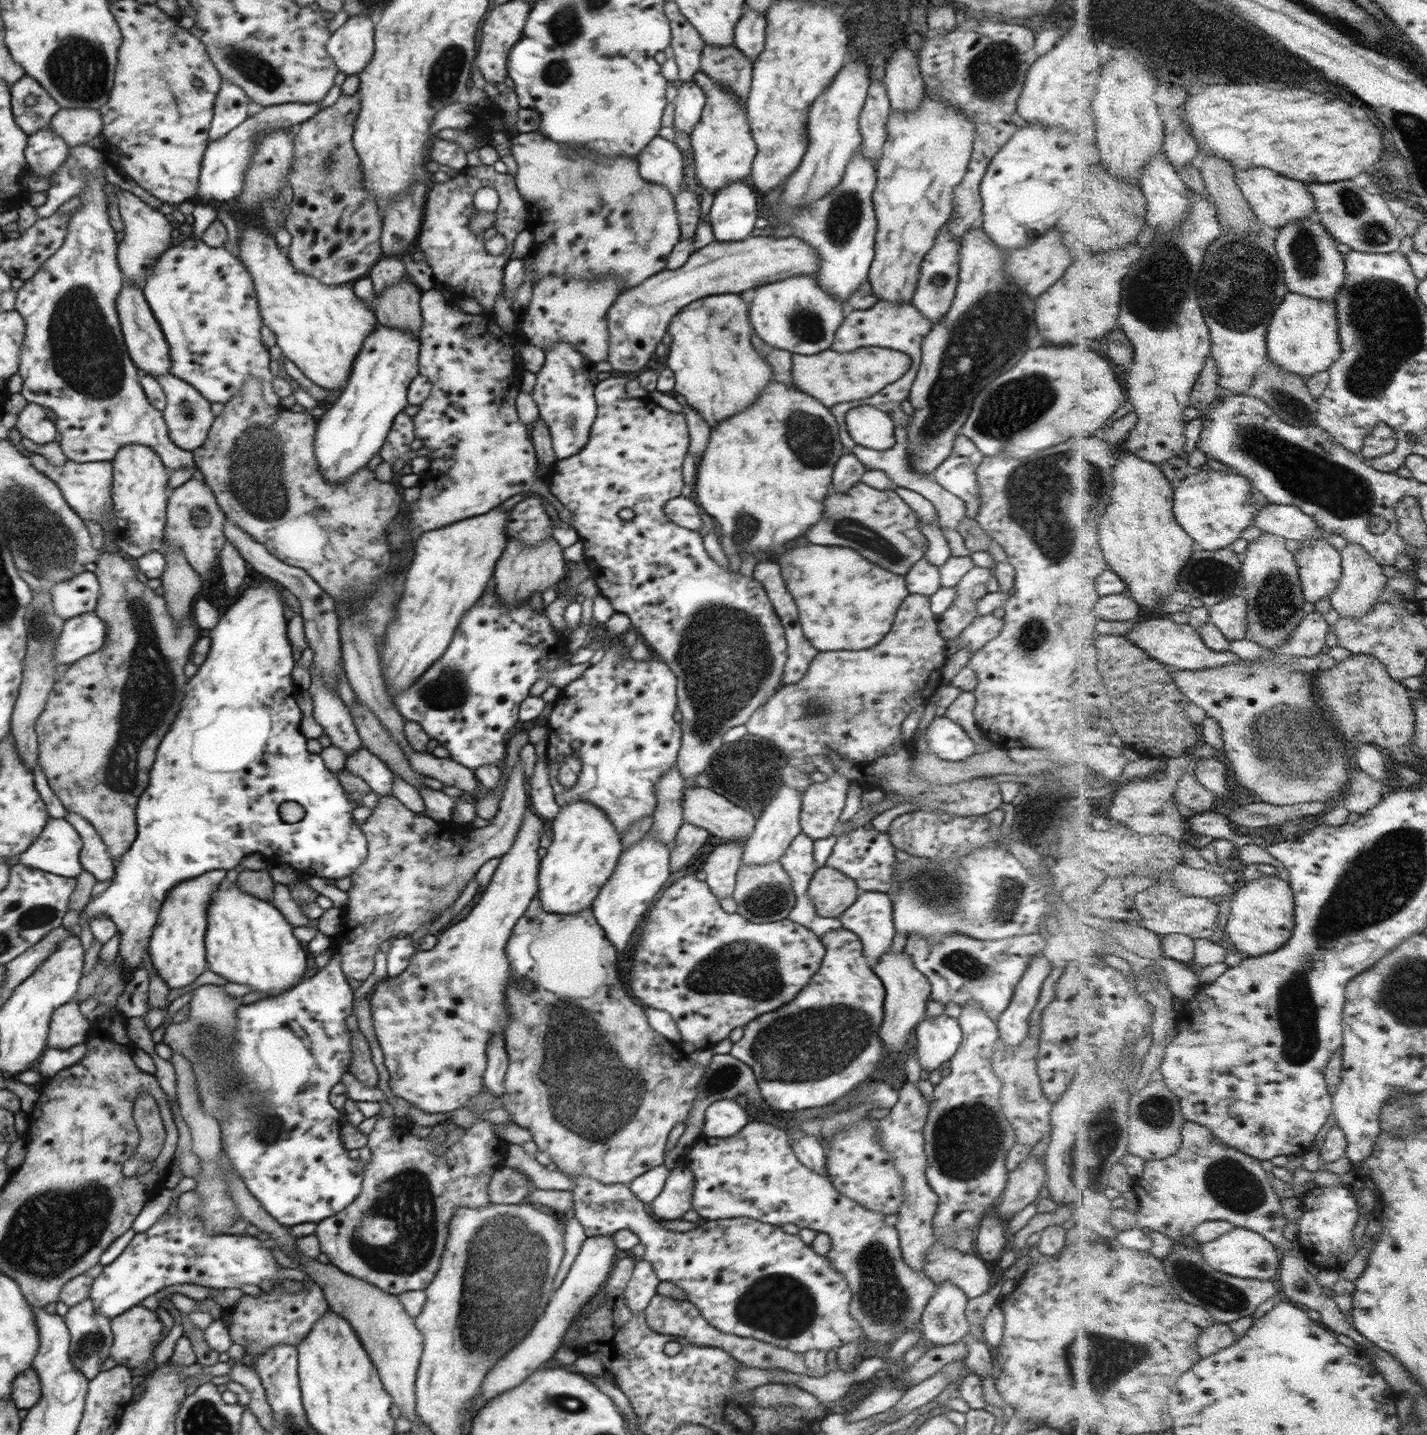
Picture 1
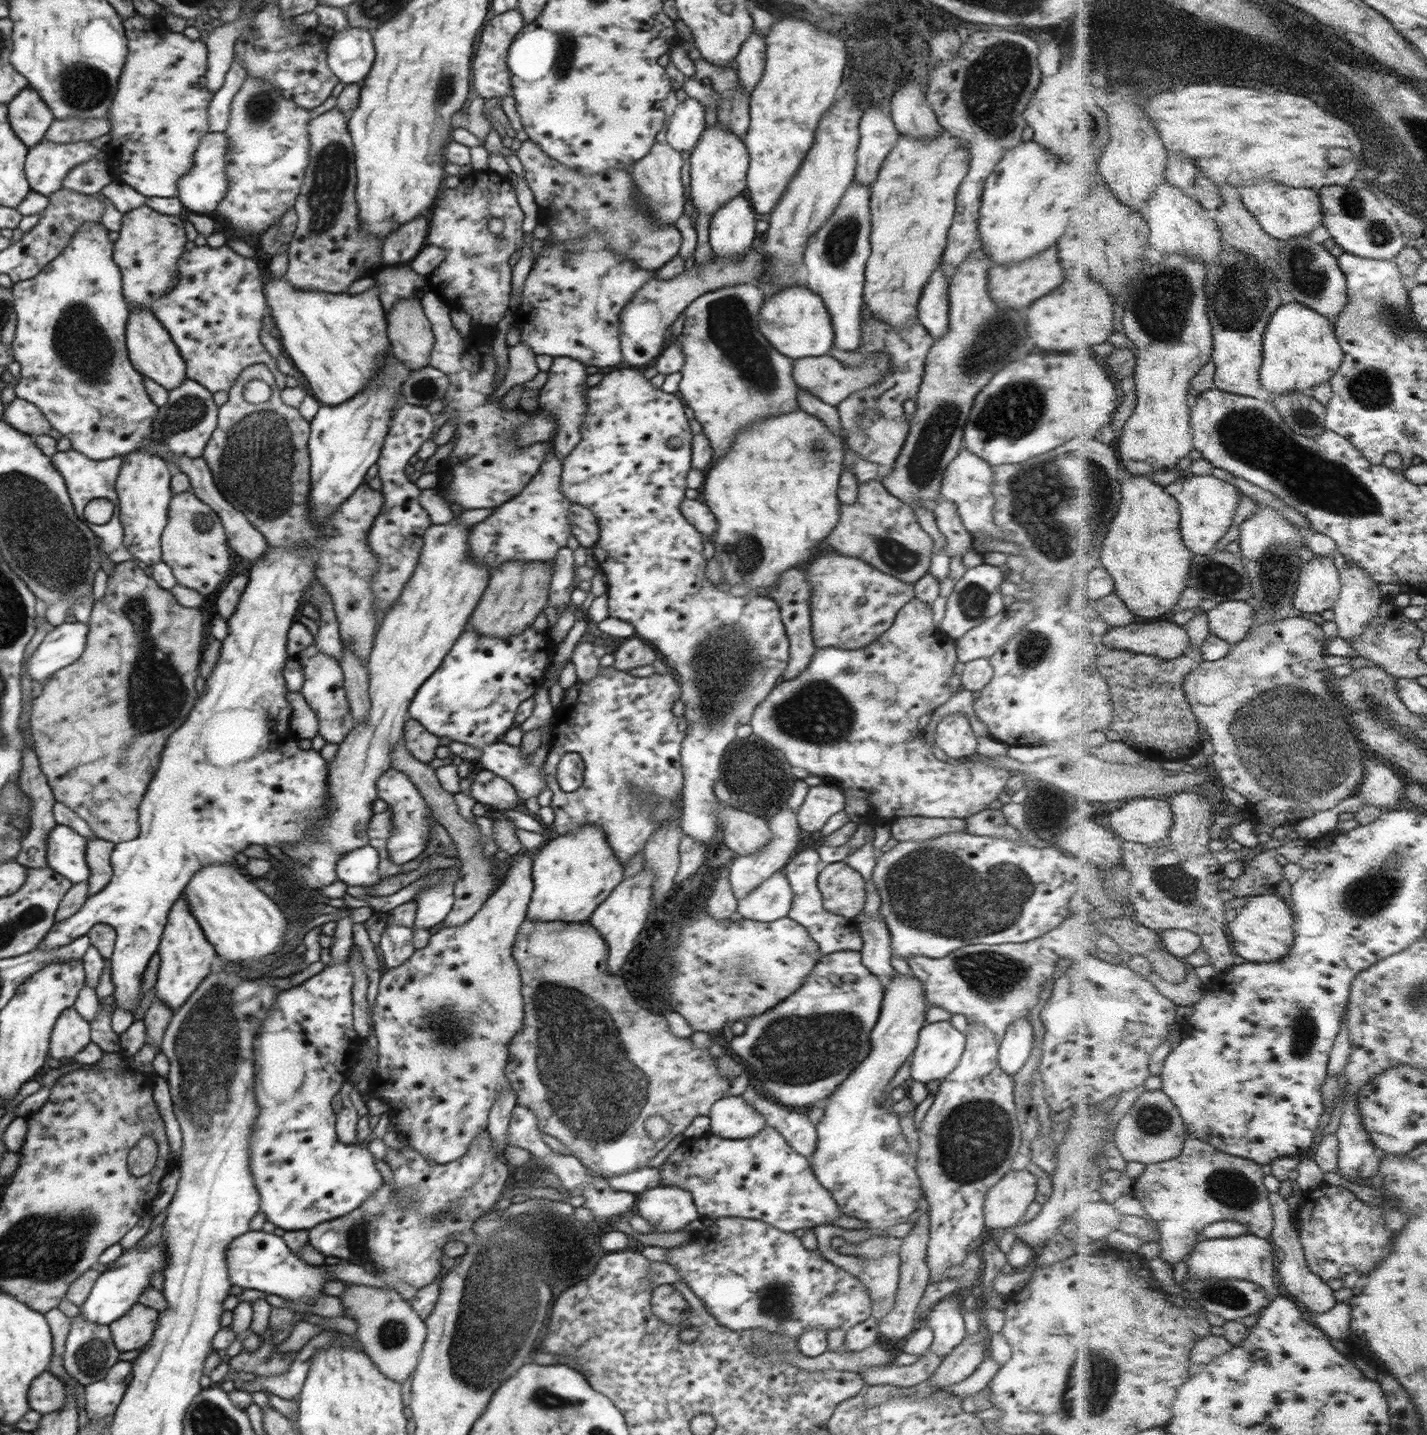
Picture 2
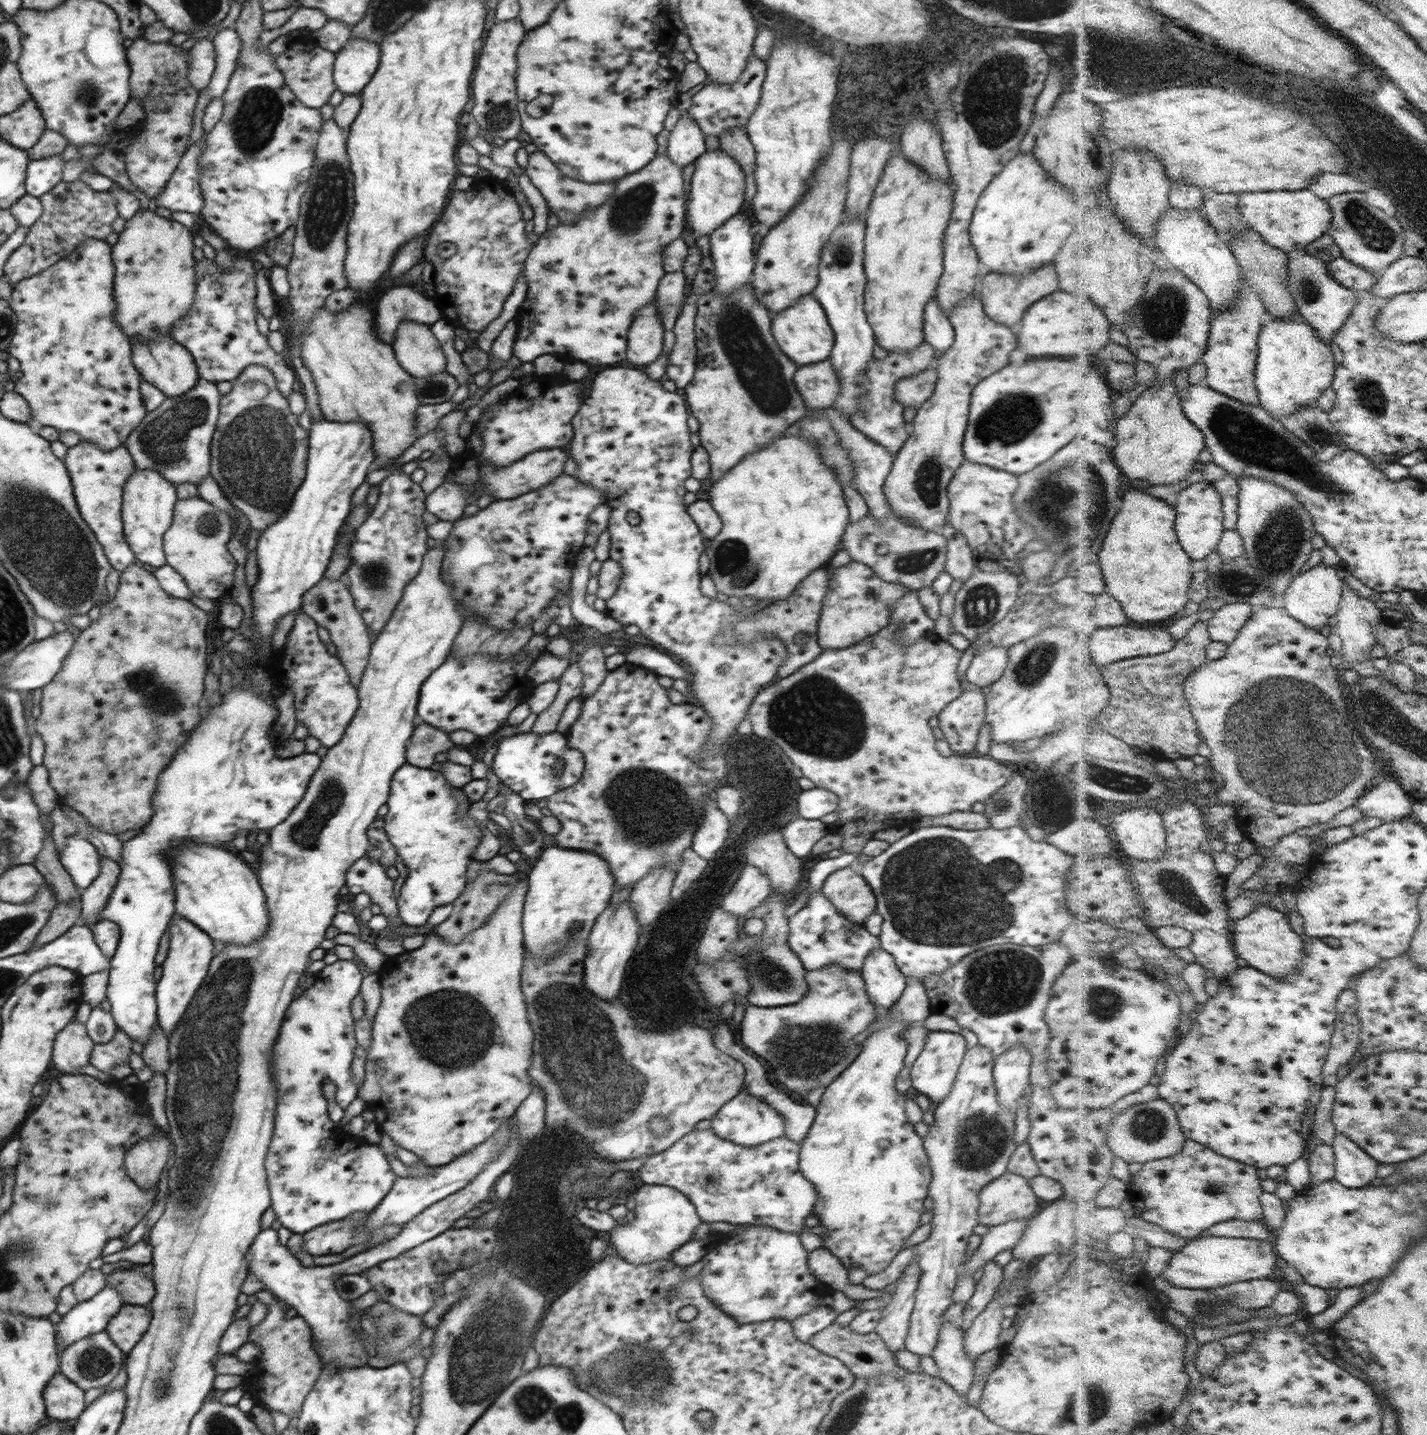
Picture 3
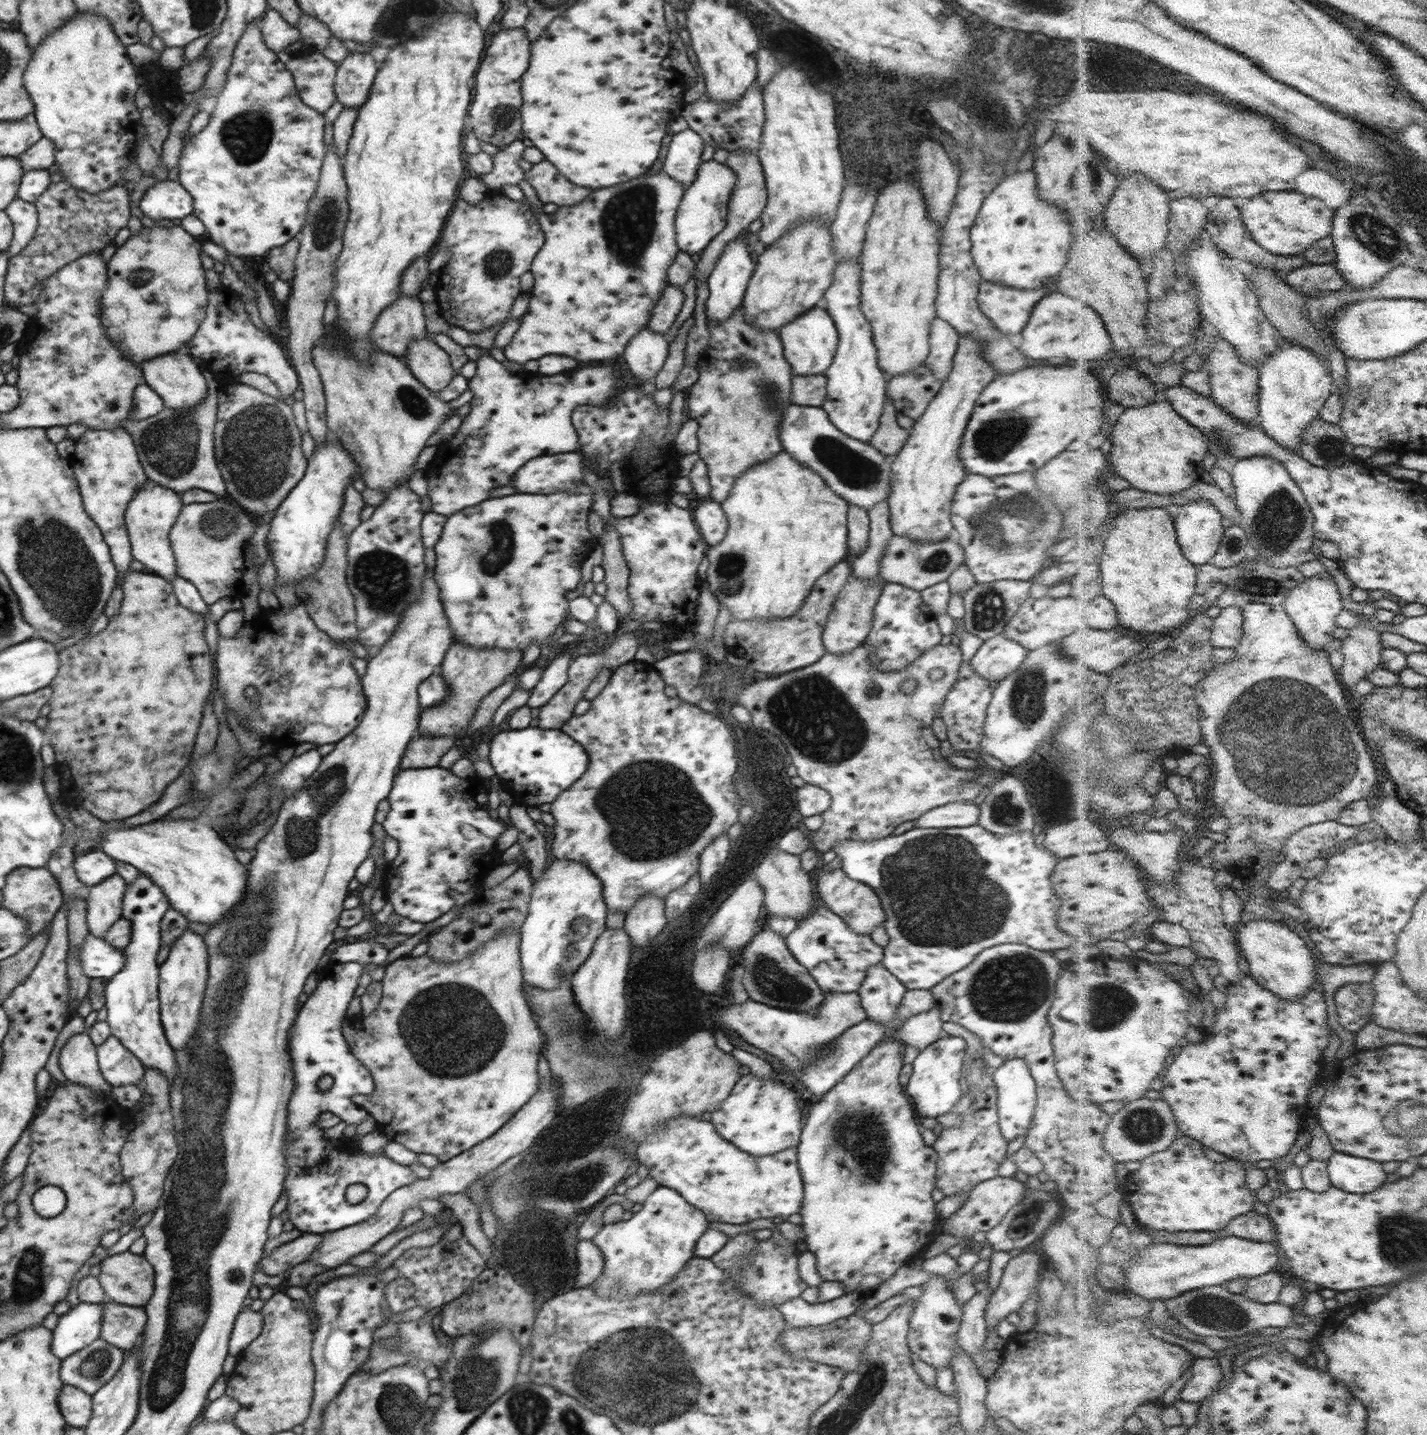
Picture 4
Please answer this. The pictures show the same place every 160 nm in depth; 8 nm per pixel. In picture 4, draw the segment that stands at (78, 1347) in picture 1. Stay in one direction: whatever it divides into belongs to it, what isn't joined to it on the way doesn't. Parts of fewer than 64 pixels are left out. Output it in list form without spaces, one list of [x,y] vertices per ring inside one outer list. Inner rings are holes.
[[[98,1338],[92,1344],[61,1361],[60,1378],[64,1385],[81,1388],[93,1395],[118,1372],[126,1352]]]

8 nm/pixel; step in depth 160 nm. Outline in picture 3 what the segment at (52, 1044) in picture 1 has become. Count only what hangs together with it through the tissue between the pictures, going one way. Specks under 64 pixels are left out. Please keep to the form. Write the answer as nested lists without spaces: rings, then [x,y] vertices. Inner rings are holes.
[[[72,1020],[56,1034],[53,1045],[52,1061],[54,1066],[60,1071],[60,1074],[64,1072],[65,1075],[73,1075],[75,1070],[90,1064],[95,1042],[88,1036],[85,1024]]]

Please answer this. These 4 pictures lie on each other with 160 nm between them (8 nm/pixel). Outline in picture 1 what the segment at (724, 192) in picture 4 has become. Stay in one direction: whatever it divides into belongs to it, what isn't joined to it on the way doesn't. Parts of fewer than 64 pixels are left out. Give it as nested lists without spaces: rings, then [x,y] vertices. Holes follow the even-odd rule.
[[[700,70],[693,74],[693,78],[706,97],[702,118],[689,136],[695,158],[694,172],[698,185],[715,194],[727,184],[742,181],[751,174],[757,144],[750,132],[748,116],[746,116],[747,107],[742,106],[738,96]]]

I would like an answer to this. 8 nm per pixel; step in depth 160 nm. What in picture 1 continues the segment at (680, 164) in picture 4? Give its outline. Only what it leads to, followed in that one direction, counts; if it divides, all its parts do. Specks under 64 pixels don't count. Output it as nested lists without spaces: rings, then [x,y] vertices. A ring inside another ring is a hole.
[[[692,79],[690,82],[677,84],[677,97],[673,102],[676,105],[674,110],[674,128],[684,134],[692,134],[692,130],[700,118],[706,104],[706,97],[699,84]]]

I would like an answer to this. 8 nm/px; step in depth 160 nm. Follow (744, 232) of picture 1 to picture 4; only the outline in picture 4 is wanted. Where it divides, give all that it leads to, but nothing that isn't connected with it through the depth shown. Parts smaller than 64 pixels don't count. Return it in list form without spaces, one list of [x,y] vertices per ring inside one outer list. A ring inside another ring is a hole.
[[[748,235],[738,236],[728,243],[724,254],[716,261],[710,276],[707,278],[709,297],[705,302],[705,313],[708,321],[721,323],[731,317],[738,307],[742,306],[747,284],[755,269],[755,264],[749,254],[752,250],[752,244],[753,242]]]

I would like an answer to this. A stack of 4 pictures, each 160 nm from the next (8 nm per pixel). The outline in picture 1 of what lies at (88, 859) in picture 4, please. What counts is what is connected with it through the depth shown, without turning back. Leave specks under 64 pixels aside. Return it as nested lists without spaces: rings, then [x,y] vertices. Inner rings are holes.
[[[49,817],[37,839],[19,856],[20,864],[58,876],[76,878],[83,870],[80,851],[83,840],[64,818]]]

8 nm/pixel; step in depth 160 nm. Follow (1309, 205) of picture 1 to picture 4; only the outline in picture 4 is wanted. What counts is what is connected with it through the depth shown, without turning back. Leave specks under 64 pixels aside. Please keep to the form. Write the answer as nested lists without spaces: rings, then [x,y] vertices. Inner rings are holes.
[[[1264,192],[1241,208],[1254,238],[1267,250],[1282,256],[1304,255],[1318,240],[1328,238],[1335,230],[1336,210],[1324,200],[1302,192]]]

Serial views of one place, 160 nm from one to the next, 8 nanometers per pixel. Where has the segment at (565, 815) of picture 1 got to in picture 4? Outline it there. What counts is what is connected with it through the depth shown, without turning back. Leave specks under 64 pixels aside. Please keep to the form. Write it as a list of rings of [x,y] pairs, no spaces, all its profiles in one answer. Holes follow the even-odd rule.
[[[554,860],[552,864],[549,864],[544,870],[543,873],[539,876],[539,879],[533,881],[533,887],[531,890],[531,899],[528,905],[527,917],[523,922],[523,925],[520,928],[521,933],[521,943],[520,943],[520,956],[521,956],[521,965],[523,972],[523,982],[532,985],[533,987],[538,987],[544,990],[552,990],[556,988],[566,975],[572,976],[577,970],[578,967],[588,958],[588,955],[592,952],[592,947],[597,941],[597,938],[602,934],[602,931],[606,929],[607,923],[607,906],[602,894],[602,883],[592,876],[592,872],[588,872],[588,867],[584,863],[578,863],[573,860]]]

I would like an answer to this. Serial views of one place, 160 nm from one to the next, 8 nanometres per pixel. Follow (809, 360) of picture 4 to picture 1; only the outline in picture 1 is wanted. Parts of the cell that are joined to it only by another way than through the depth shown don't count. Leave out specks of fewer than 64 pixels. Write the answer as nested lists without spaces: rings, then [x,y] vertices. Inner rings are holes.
[[[796,275],[754,287],[749,296],[749,320],[765,346],[776,347],[793,355],[813,355],[830,349],[836,331],[845,319],[843,302],[829,295],[811,275]]]

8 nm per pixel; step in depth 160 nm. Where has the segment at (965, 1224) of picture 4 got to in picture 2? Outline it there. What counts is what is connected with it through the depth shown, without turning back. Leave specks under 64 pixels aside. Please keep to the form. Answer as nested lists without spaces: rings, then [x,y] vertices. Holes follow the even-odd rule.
[[[1010,1170],[996,1186],[989,1188],[983,1207],[985,1226],[997,1229],[1017,1224],[1035,1201],[1036,1180],[1028,1170]]]

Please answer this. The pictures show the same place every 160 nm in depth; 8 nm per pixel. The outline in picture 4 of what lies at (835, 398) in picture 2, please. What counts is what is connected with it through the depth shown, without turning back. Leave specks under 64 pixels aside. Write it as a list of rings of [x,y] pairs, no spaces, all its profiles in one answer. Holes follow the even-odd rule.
[[[825,373],[800,376],[793,375],[792,379],[792,403],[821,407],[826,400],[827,378]]]

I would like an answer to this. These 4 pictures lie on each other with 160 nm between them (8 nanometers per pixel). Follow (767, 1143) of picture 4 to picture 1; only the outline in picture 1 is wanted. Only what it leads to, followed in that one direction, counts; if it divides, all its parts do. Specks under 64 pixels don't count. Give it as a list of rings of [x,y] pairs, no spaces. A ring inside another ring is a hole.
[[[719,1098],[705,1111],[702,1134],[706,1137],[729,1138],[740,1133],[752,1119],[749,1108],[742,1108],[733,1098]]]

